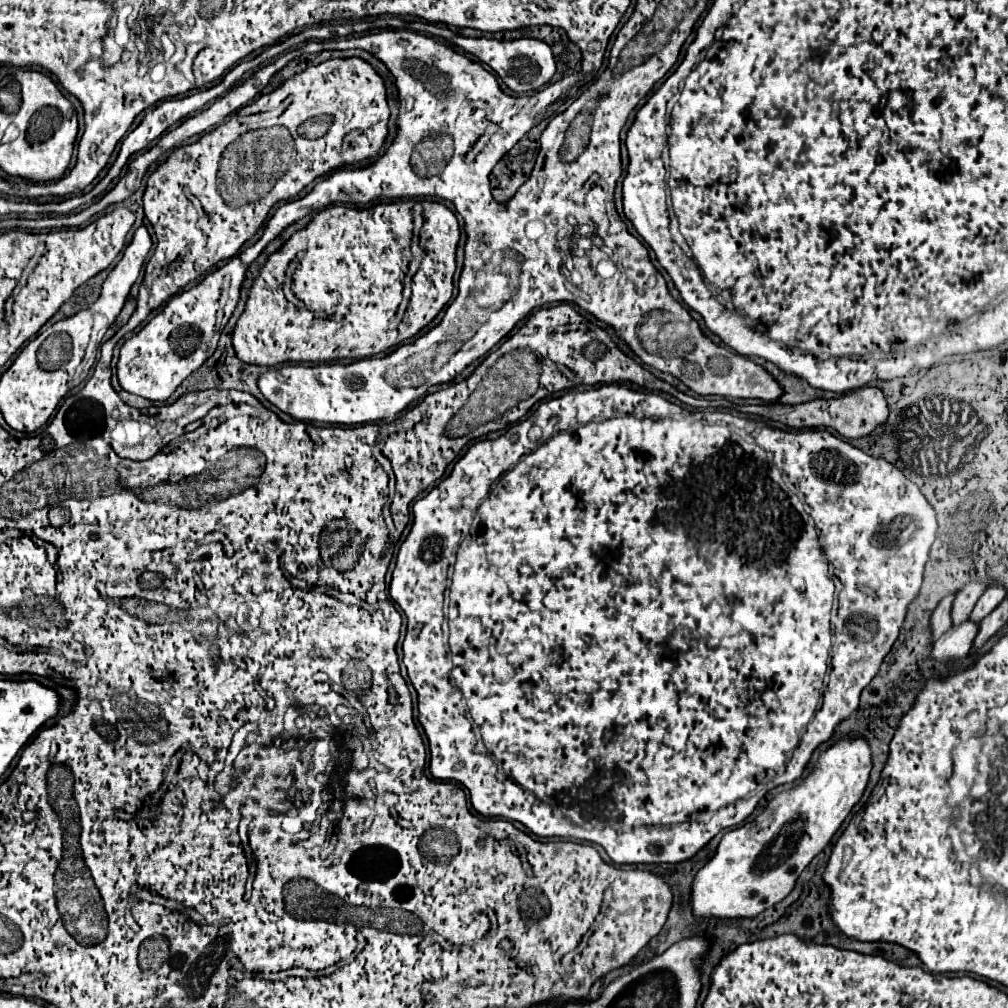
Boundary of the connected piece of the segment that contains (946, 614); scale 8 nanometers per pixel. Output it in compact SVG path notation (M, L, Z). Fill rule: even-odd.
M954 594L946 596L936 610L930 616L930 630L932 630L932 640L938 640L938 636L942 636L946 630L950 630L952 620L950 620L950 604L954 600Z

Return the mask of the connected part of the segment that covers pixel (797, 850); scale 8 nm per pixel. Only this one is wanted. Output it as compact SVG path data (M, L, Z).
M844 738L818 758L816 770L800 786L772 798L756 820L728 830L720 840L716 854L692 880L692 914L750 918L786 898L800 872L824 850L852 806L860 800L870 768L872 760L868 744L862 738Z

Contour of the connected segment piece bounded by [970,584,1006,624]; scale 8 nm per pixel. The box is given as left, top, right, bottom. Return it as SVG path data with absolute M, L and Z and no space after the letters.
M998 584L990 586L990 588L980 596L980 600L976 602L976 608L974 608L972 614L970 614L970 620L974 620L974 624L980 624L980 620L984 620L984 618L1004 600L1004 596L1006 596L1006 592L1004 592L1002 586L998 586Z

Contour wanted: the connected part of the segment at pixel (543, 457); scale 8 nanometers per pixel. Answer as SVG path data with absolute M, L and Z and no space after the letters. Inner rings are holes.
M602 384L602 386L600 386L600 388L590 388L590 390L582 390L582 392L566 392L566 394L564 394L564 396L558 396L558 398L550 398L550 400L546 400L546 402L542 402L542 404L540 404L540 406L538 406L538 410L536 410L536 412L534 412L534 414L532 414L532 416L530 416L530 418L528 418L528 420L524 420L524 422L518 422L518 424L516 424L516 426L512 426L512 428L508 428L508 430L506 430L506 432L504 432L504 436L500 436L500 438L496 438L496 440L484 440L484 442L478 442L478 444L474 444L474 446L470 446L470 450L468 450L468 452L466 452L466 454L464 454L464 456L462 456L462 458L460 458L460 460L458 460L458 462L456 462L456 464L454 464L454 468L452 468L452 472L450 472L450 476L448 476L448 478L446 478L446 480L442 480L442 482L440 482L440 484L438 484L438 486L436 486L436 488L434 488L434 490L430 490L430 492L428 492L428 494L426 494L426 496L424 496L424 498L420 498L420 500L416 500L416 504L414 504L414 522L412 522L412 528L410 528L410 534L408 534L408 536L406 536L406 540L404 540L404 542L402 542L402 546L400 546L400 552L398 552L398 558L396 558L396 568L394 568L394 572L392 572L392 582L390 582L390 596L392 596L392 600L394 600L394 602L396 602L396 604L398 604L398 606L400 606L400 608L402 608L402 610L404 610L404 614L406 614L406 618L408 618L408 632L406 632L406 638L404 638L404 646L402 646L402 648L404 648L404 658L402 658L402 660L404 660L404 664L406 664L406 668L408 668L408 678L410 678L410 682L412 682L412 686L414 686L414 688L416 688L416 692L418 692L418 712L420 712L420 714L418 714L418 720L420 720L420 724L422 724L422 728L424 728L424 732L426 732L426 736L428 736L428 744L430 744L430 772L432 772L432 776L434 776L434 778L438 778L438 780L440 780L440 778L452 778L452 780L456 780L456 782L460 782L460 784L464 784L464 786L466 786L466 788L468 788L468 792L470 792L470 800L472 800L472 806L474 806L474 808L476 808L476 812L480 812L480 814L482 814L482 816L498 816L498 818L508 818L508 820L516 820L516 822L520 822L520 824L524 824L524 826L526 826L526 828L528 828L528 830L530 830L530 832L534 832L534 834L536 834L536 836L540 836L540 838L552 838L552 836L558 836L558 838L578 838L578 840L586 840L586 842L594 842L594 844L600 844L600 846L602 846L602 848L604 848L604 850L606 850L606 852L608 852L608 856L610 856L610 858L612 858L612 862L616 862L616 864L652 864L652 862L670 862L670 864L674 864L674 862L684 862L684 860L690 860L690 858L692 858L692 856L694 856L694 854L696 854L696 852L698 852L698 850L702 850L702 848L704 848L704 846L706 846L706 844L708 844L708 842L710 842L710 840L712 840L712 838L714 838L714 836L716 836L716 834L718 834L718 832L720 832L720 830L724 830L724 828L734 828L734 826L738 826L738 824L740 824L740 822L744 822L744 820L746 820L746 818L748 818L748 816L750 816L750 814L752 814L752 812L754 812L754 808L756 808L756 806L758 806L758 800L760 800L760 798L764 798L764 794L766 794L766 792L768 792L768 790L772 790L772 788L776 788L776 786L780 786L780 784L788 784L788 782L794 782L794 780L798 780L798 778L800 778L800 776L802 776L802 774L804 774L804 770L806 770L806 764L808 764L808 762L810 762L810 758L812 758L812 754L814 754L814 750L816 750L816 748L818 748L818 746L820 746L820 744L824 744L824 742L828 742L828 740L830 740L830 738L832 738L832 734L834 734L834 730L836 730L836 726L838 726L838 724L840 724L840 722L842 722L842 720L846 720L846 718L848 718L848 716L850 716L850 714L852 714L852 712L856 712L856 710L858 710L858 702L860 702L860 692L862 692L862 690L864 690L864 688L866 688L866 686L868 686L868 684L870 684L870 680L872 680L872 678L874 678L874 676L876 676L876 674L878 674L878 670L880 670L880 664L882 664L882 660L884 660L884 656L886 656L886 654L888 654L888 652L890 652L890 650L892 650L892 644L894 644L894 642L896 642L896 638L898 638L898 634L900 634L900 628L902 628L902 622L904 622L904 618L906 618L906 612L908 612L908 606L910 606L910 602L912 602L912 600L914 600L914 598L916 598L916 596L918 596L918 590L920 590L920 586L922 586L922 574L924 574L924 566L926 566L926 562L928 562L928 554L930 554L930 548L932 548L932 544L934 544L934 540L936 540L936 532L938 532L938 520L936 520L936 510L934 510L934 508L932 508L932 504L930 504L930 502L928 502L928 500L926 500L926 496L924 496L924 494L922 494L922 492L920 492L920 490L918 490L918 486L916 486L916 484L914 484L914 482L910 482L910 480L908 480L908 478L906 478L906 476L904 476L904 474L902 474L902 472L900 472L900 470L898 470L898 468L896 468L896 466L892 466L892 464L890 464L890 462L886 462L886 460L882 460L882 458L872 458L872 456L868 456L868 454L864 454L864 452L862 452L862 450L858 450L858 448L854 448L854 446L850 446L850 444L848 444L848 442L844 442L844 440L842 440L842 438L838 438L838 436L834 436L834 434L830 434L830 432L828 432L828 430L801 430L801 431L785 431L785 430L780 430L780 428L772 428L772 426L768 426L768 424L766 424L766 422L758 422L758 421L756 421L756 420L755 420L755 419L748 419L748 418L746 418L746 415L743 415L743 414L740 414L740 413L738 413L738 412L737 412L737 411L733 411L733 410L714 410L714 409L707 409L707 410L703 410L703 411L702 411L702 410L701 410L701 411L699 411L699 410L695 410L695 411L691 411L691 412L688 412L688 411L687 411L687 412L686 412L686 410L684 410L684 408L680 408L680 406L678 406L678 404L672 404L672 402L668 402L668 400L667 400L667 399L666 399L666 398L665 398L665 397L663 397L663 396L662 396L662 395L660 395L660 394L656 394L656 393L653 393L653 392L650 392L650 393L648 393L648 392L646 392L646 391L641 391L641 390L639 390L639 391L638 391L638 392L634 392L634 390L628 390L628 388L622 388L622 386L614 386L614 384ZM532 426L538 426L538 428L540 428L540 430L542 430L542 436L540 436L540 438L538 438L538 440L532 440L532 438L530 438L530 436L528 436L528 432L530 432L530 428L532 428ZM452 562L454 562L454 570L452 570L452 582L450 582L450 586L448 586L448 568L450 568L450 566L452 566ZM446 588L448 588L448 590L450 590L450 592L448 592L448 596L450 596L450 604L448 604L448 632L450 632L450 638L448 638L448 646L446 646L446 644L444 644L444 640L442 640L442 620L444 620L444 606L442 606L442 604L444 604L444 590L446 590ZM828 652L830 652L830 666L832 666L832 668L830 668L830 670L828 670L828 674L826 674L826 668L828 668L828 666L826 666L826 660L828 660Z

